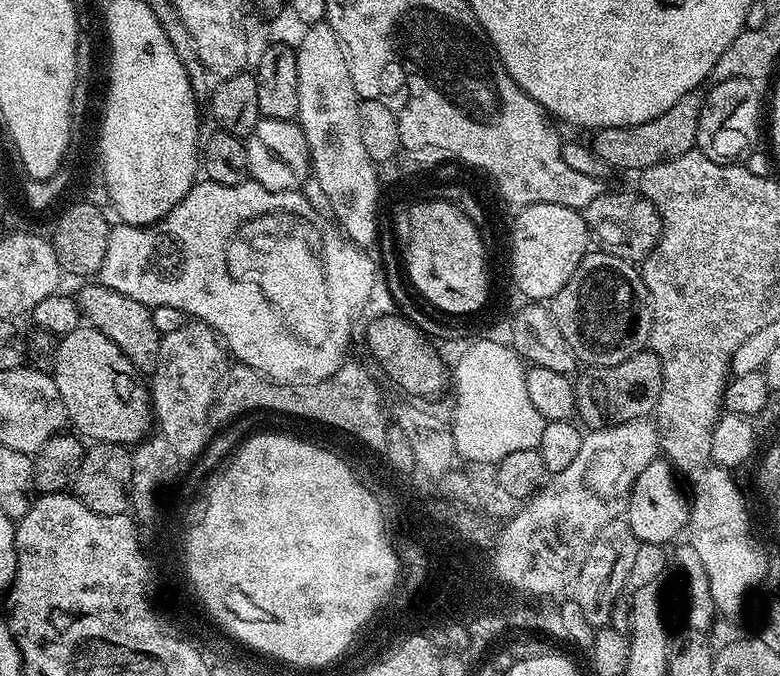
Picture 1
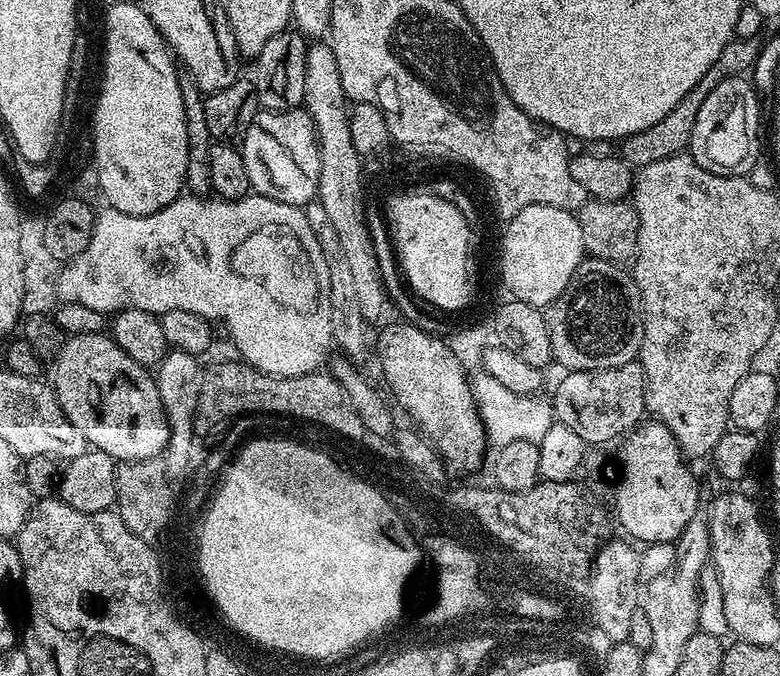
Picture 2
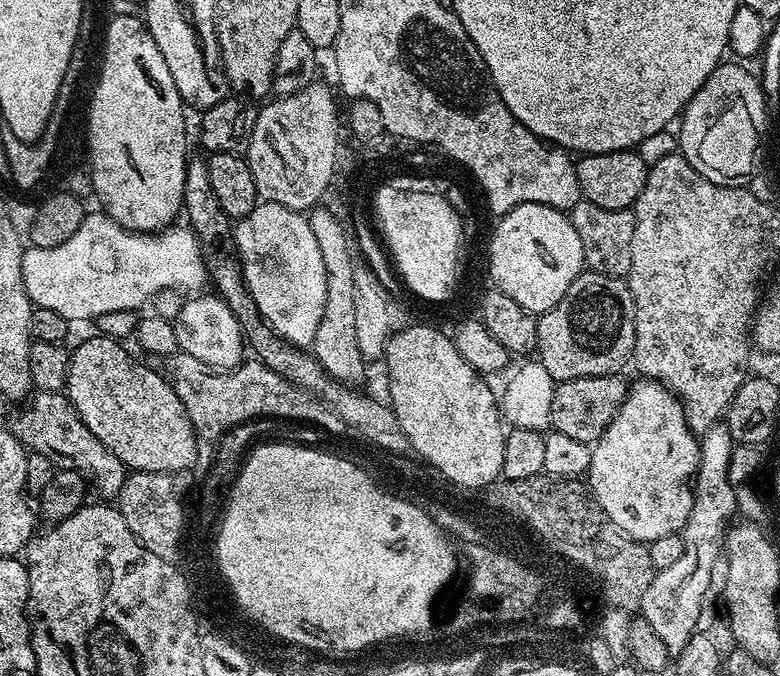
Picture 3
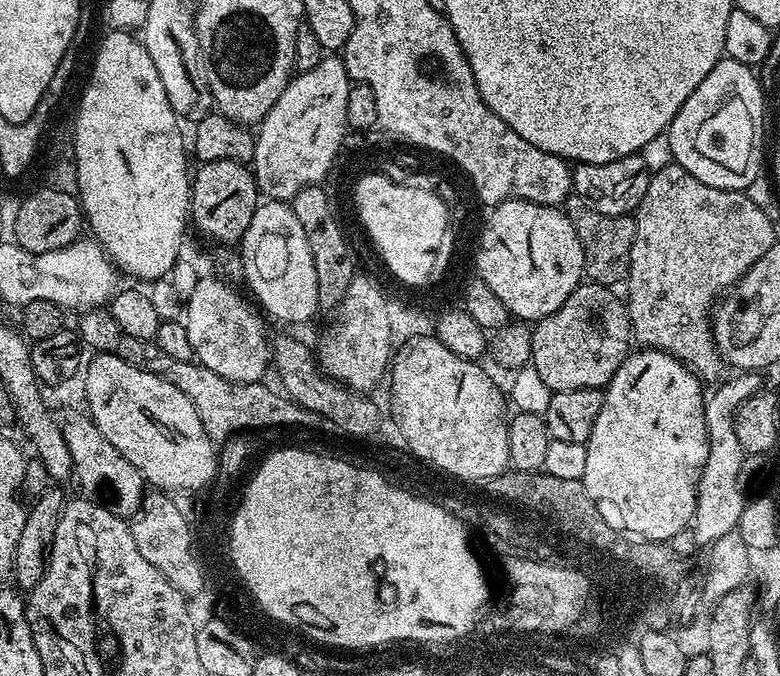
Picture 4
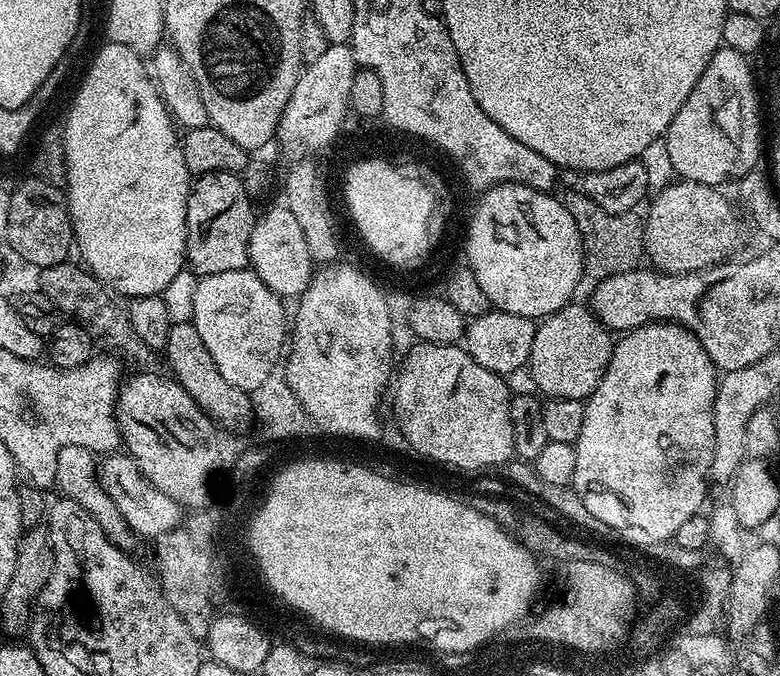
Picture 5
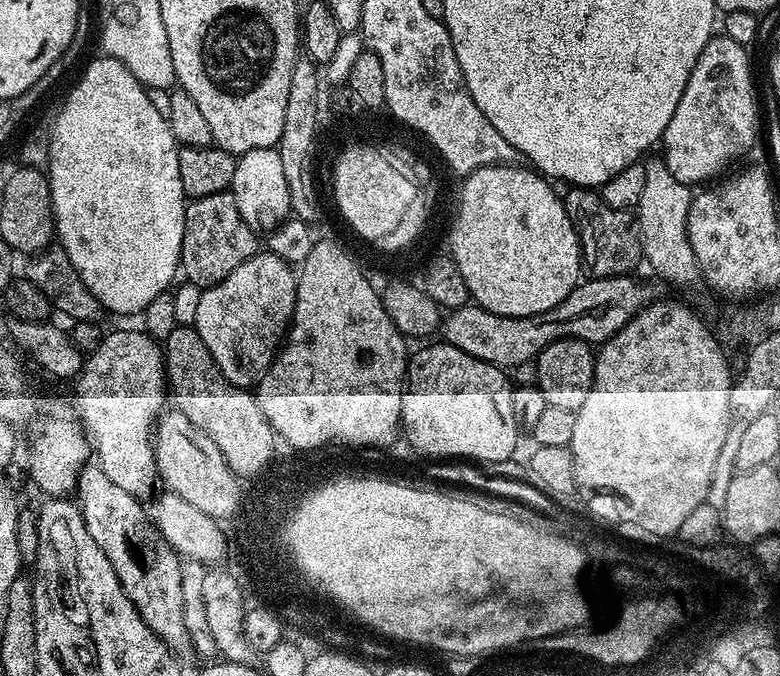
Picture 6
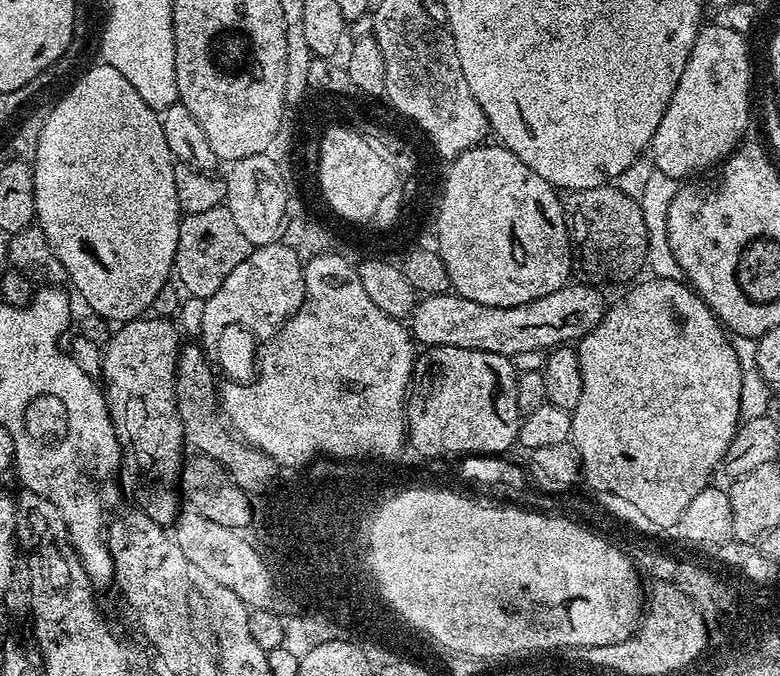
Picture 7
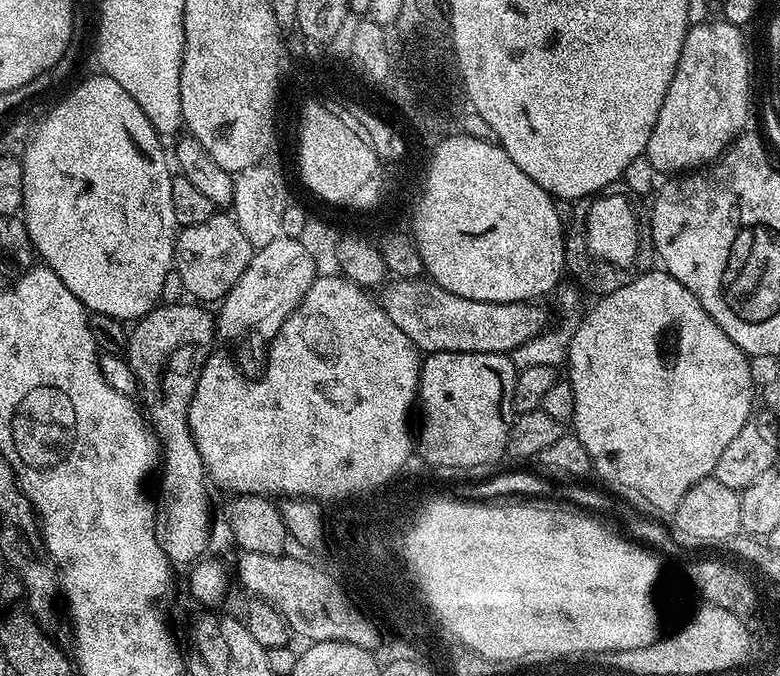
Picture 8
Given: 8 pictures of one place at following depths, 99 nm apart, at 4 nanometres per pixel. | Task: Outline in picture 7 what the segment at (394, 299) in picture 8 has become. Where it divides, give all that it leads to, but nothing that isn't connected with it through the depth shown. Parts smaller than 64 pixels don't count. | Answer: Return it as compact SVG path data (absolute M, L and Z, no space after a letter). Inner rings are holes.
M569 282L564 287L522 306L482 306L455 294L424 296L410 315L410 331L415 343L428 348L458 346L490 354L514 357L527 352L544 352L578 342L604 316L606 303L590 284Z

